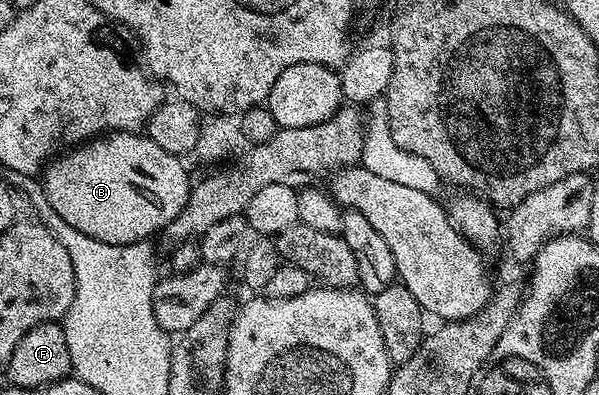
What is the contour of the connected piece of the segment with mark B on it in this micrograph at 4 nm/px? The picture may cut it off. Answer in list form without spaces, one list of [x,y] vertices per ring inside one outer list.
[[[113,132],[56,155],[46,165],[45,171],[41,176],[41,183],[47,195],[49,206],[53,206],[53,210],[57,210],[57,214],[61,214],[61,218],[65,218],[65,222],[69,222],[69,226],[73,226],[73,230],[77,230],[81,234],[89,234],[89,238],[97,238],[97,242],[135,244],[139,240],[151,240],[155,231],[156,235],[160,230],[167,228],[169,222],[173,222],[173,218],[177,218],[177,214],[181,214],[181,210],[185,210],[185,202],[191,193],[193,180],[192,177],[187,177],[183,164],[184,161],[180,157],[169,154],[169,150],[161,150],[161,146],[157,146],[157,142],[150,140],[146,134],[140,134],[139,132]]]

